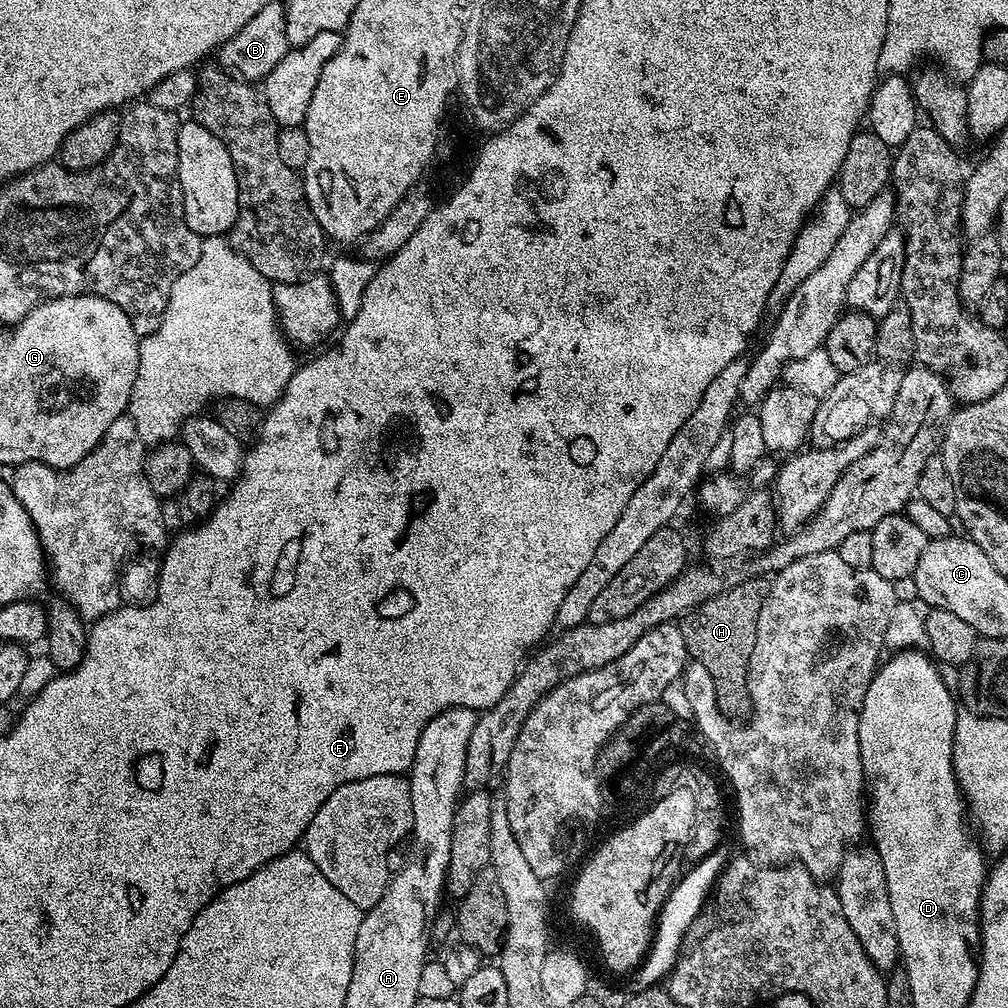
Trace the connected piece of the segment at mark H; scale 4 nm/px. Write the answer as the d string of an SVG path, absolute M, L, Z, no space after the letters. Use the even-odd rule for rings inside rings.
M752 574L749 577L749 580L740 580L737 584L729 583L723 592L685 614L678 624L689 657L706 666L710 682L714 682L716 704L729 718L747 717L750 712L747 668L754 649L758 612L767 598L770 585L763 575Z

